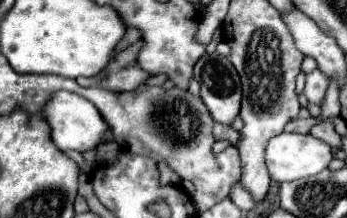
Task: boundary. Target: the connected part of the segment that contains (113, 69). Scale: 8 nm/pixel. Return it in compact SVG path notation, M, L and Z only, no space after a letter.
M138 41L136 45L130 45L128 49L116 53L110 63L94 77L80 77L76 79L82 87L102 87L114 93L122 91L134 91L140 83L148 79L148 73L140 71L136 65L136 55L140 51L142 43Z

